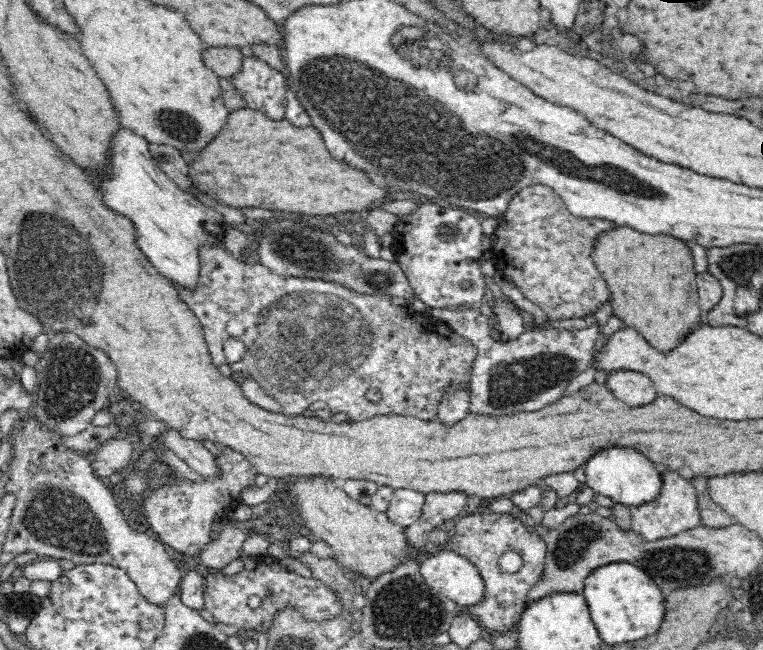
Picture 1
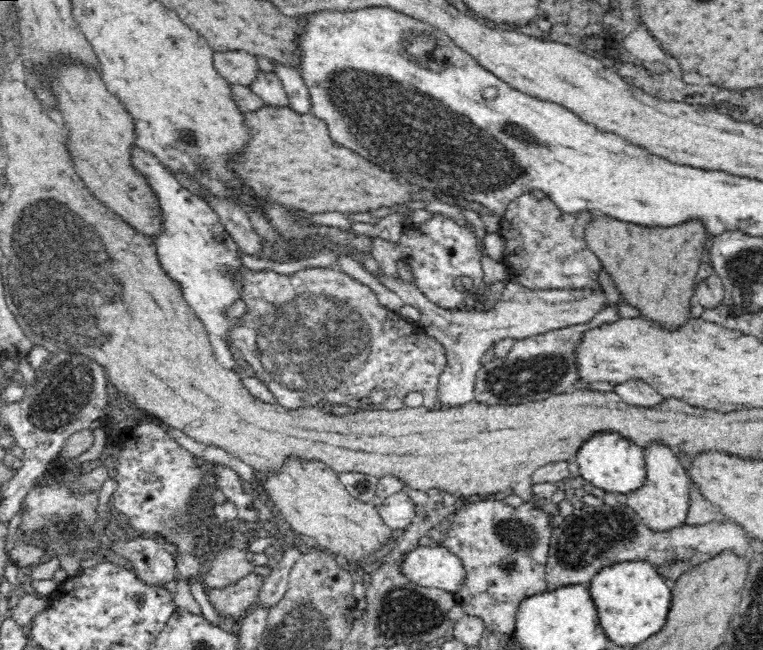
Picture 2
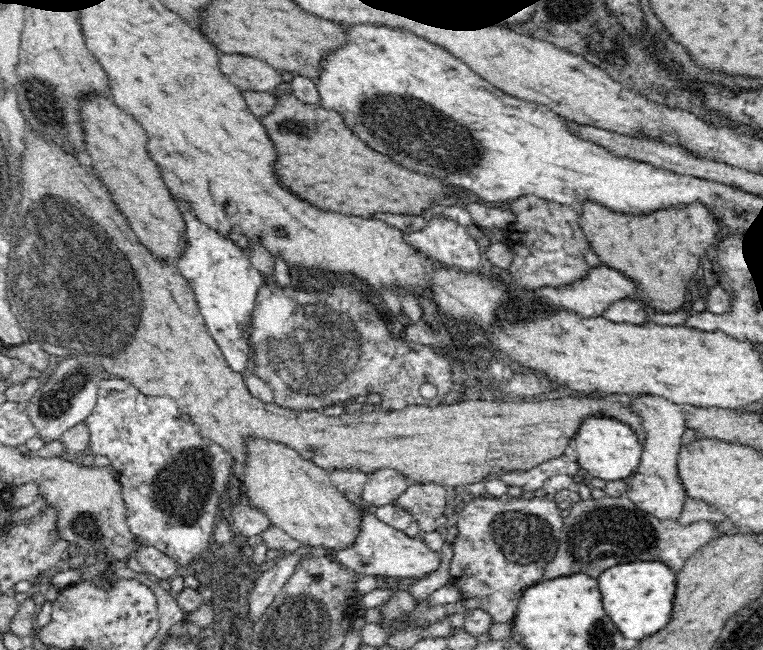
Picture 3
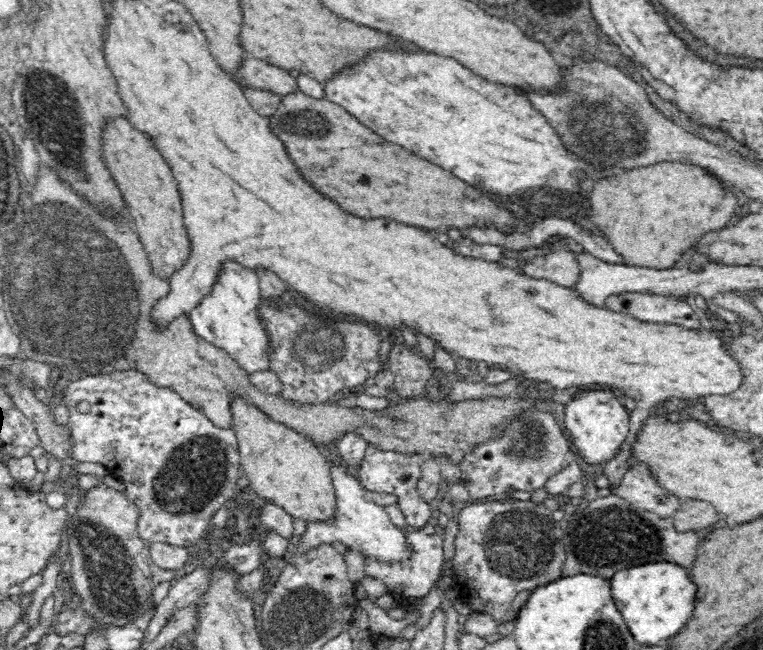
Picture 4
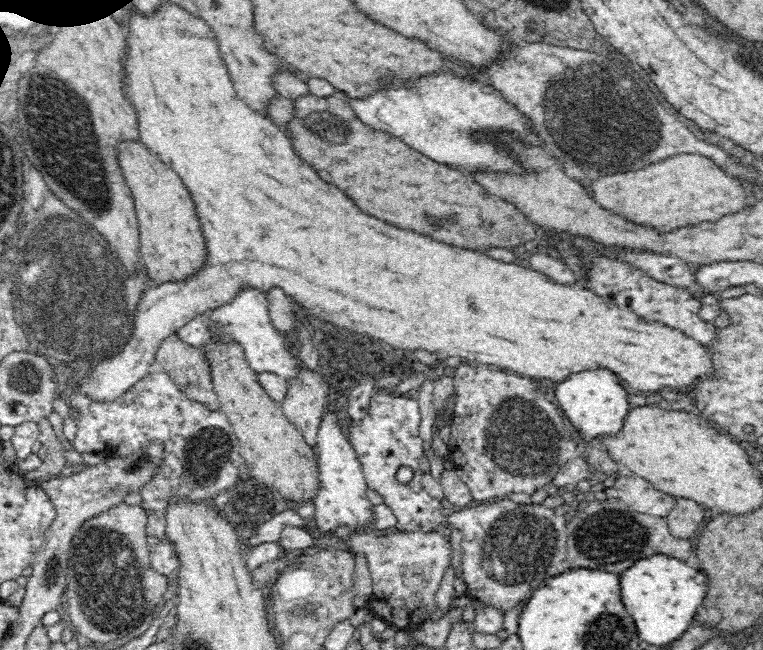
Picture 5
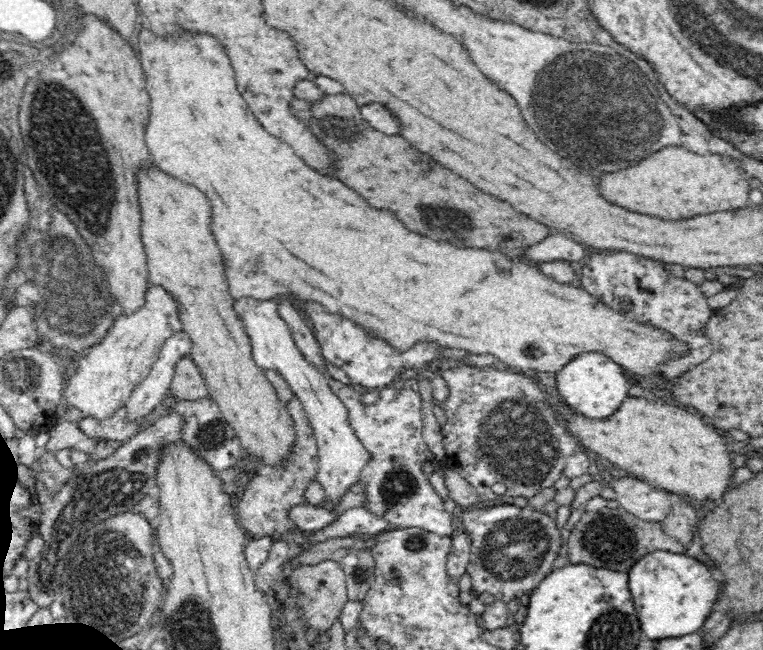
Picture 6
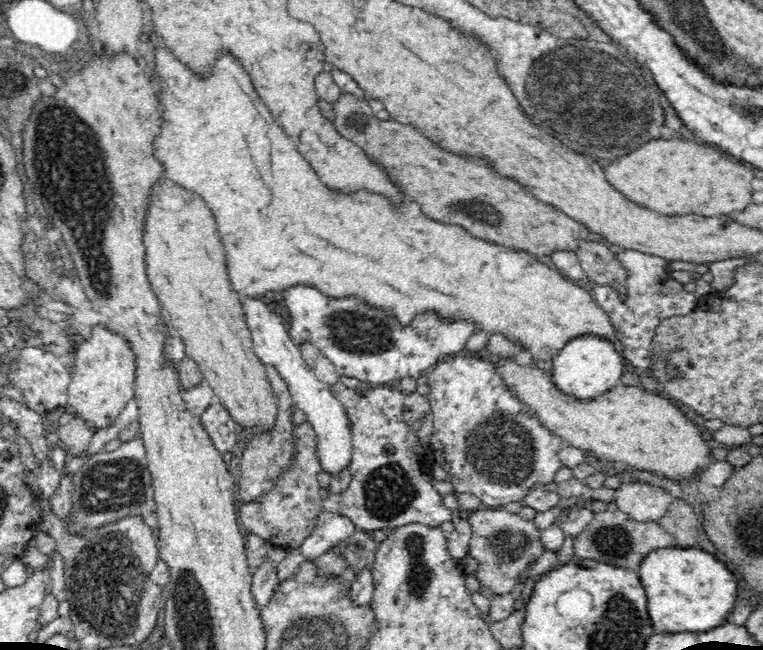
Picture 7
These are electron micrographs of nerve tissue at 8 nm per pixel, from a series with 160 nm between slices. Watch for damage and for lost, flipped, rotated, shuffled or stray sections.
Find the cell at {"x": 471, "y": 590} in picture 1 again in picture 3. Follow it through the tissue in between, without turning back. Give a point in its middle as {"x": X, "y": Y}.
{"x": 380, "y": 550}

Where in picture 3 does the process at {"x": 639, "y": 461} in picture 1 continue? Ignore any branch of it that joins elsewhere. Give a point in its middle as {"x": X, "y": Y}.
{"x": 608, "y": 451}

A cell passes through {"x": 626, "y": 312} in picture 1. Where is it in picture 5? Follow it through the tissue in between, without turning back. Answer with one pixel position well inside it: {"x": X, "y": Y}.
{"x": 678, "y": 191}

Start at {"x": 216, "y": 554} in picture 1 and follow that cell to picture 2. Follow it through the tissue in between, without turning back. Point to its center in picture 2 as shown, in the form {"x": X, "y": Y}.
{"x": 229, "y": 566}

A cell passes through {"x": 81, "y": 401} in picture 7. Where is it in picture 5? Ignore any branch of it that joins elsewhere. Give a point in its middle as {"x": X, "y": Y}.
{"x": 270, "y": 221}

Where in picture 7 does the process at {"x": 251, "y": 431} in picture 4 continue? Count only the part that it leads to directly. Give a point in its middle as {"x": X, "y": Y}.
{"x": 187, "y": 266}

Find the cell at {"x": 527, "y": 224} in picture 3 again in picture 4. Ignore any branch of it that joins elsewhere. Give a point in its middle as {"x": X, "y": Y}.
{"x": 559, "y": 265}

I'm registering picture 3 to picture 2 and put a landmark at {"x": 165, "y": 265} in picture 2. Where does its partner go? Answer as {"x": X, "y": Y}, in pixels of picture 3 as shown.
{"x": 171, "y": 267}

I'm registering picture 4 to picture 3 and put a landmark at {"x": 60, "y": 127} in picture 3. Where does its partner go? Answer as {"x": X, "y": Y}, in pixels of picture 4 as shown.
{"x": 61, "y": 126}

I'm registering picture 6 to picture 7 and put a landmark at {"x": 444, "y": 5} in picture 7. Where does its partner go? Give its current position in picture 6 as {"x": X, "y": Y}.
{"x": 449, "y": 8}

